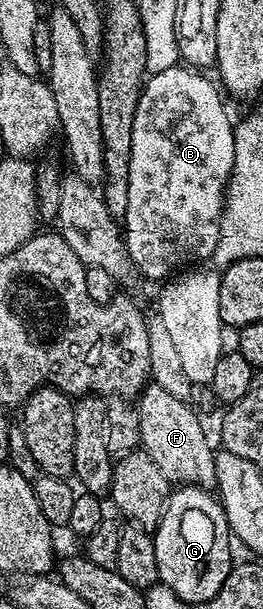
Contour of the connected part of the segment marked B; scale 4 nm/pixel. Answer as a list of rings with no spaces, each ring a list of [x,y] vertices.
[[[177,64],[169,71],[152,73],[144,80],[143,89],[139,92],[139,102],[137,111],[133,115],[133,147],[129,155],[129,207],[122,217],[122,224],[125,226],[125,240],[127,243],[127,253],[131,256],[132,264],[136,270],[139,269],[147,277],[162,282],[170,278],[176,271],[186,270],[196,263],[203,263],[206,259],[214,258],[217,239],[221,231],[221,219],[223,218],[223,203],[227,196],[227,181],[231,178],[233,171],[233,155],[235,154],[235,125],[233,117],[227,114],[227,109],[223,106],[223,101],[219,98],[221,89],[214,80],[207,78],[202,72],[191,67],[184,67]]]

